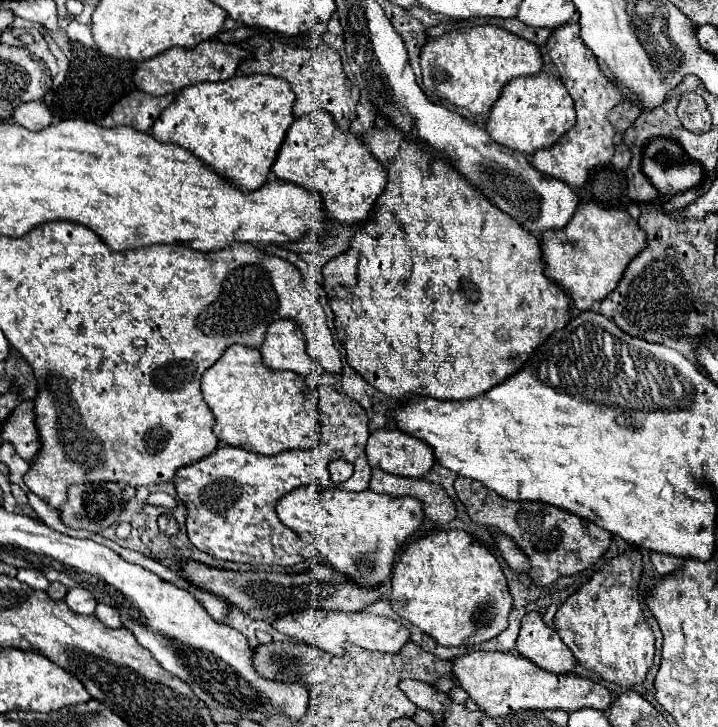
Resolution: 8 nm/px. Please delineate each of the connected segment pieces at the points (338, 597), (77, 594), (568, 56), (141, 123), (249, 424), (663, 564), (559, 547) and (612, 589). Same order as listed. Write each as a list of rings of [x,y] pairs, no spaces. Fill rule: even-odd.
[[[182,560],[180,574],[192,586],[222,598],[226,604],[240,608],[250,618],[268,620],[268,622],[272,622],[274,618],[292,614],[292,612],[308,610],[308,608],[358,612],[358,610],[364,610],[364,606],[378,600],[378,596],[380,596],[378,590],[364,590],[364,588],[348,582],[336,570],[326,568],[324,564],[318,564],[304,574],[282,574],[282,572],[268,574],[268,572],[228,572],[228,570],[218,570],[218,568],[206,566],[196,560]]]
[[[84,588],[68,590],[64,602],[68,604],[70,610],[74,610],[78,614],[94,614],[94,608],[96,608],[96,600],[94,600],[92,592],[84,592]]]
[[[568,22],[560,28],[556,28],[546,44],[548,54],[552,58],[552,62],[558,68],[560,80],[564,82],[568,94],[574,98],[574,108],[576,108],[576,124],[574,128],[564,134],[552,148],[540,150],[532,156],[532,166],[546,174],[552,176],[556,180],[566,182],[572,188],[580,188],[584,186],[584,182],[588,180],[588,174],[594,166],[598,164],[606,164],[610,162],[612,154],[614,154],[614,144],[612,144],[612,136],[616,134],[614,126],[606,120],[608,112],[622,100],[620,90],[600,72],[596,58],[592,56],[592,52],[584,46],[582,38],[580,38],[580,24],[578,22]]]
[[[140,90],[130,92],[118,104],[112,106],[108,116],[102,120],[102,126],[130,126],[138,132],[148,132],[154,120],[162,114],[162,110],[172,104],[176,96],[152,96]]]
[[[230,346],[222,358],[204,372],[202,394],[216,418],[216,438],[228,446],[274,456],[284,450],[310,450],[320,440],[316,412],[304,406],[306,378],[294,372],[274,372],[266,368],[256,348]]]
[[[650,552],[650,562],[652,562],[654,568],[658,570],[658,574],[662,574],[662,576],[674,572],[674,570],[682,564],[680,558],[668,556],[668,554],[660,554],[660,552]]]
[[[464,476],[456,478],[454,490],[464,504],[468,516],[476,524],[508,534],[524,550],[524,554],[532,560],[532,570],[528,576],[538,586],[550,586],[560,576],[572,576],[586,570],[610,546],[612,534],[608,534],[604,528],[598,528],[596,524],[570,512],[562,512],[556,506],[542,502],[508,502],[480,482]]]
[[[636,548],[608,560],[590,582],[574,592],[556,612],[554,626],[578,664],[610,684],[632,688],[646,680],[654,660],[654,632],[648,626],[638,596],[642,556]]]

